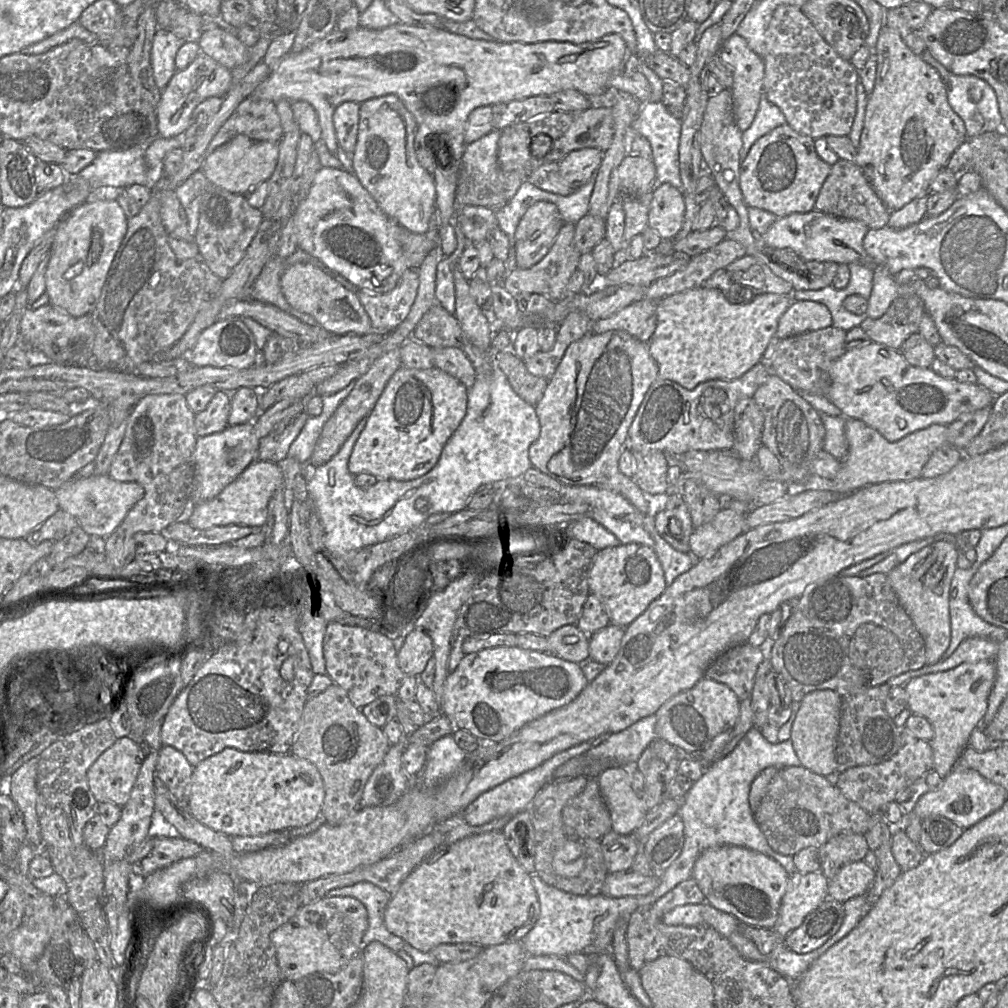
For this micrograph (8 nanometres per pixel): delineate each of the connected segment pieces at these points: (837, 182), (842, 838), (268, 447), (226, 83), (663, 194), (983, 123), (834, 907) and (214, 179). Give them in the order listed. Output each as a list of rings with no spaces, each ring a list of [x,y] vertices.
[[[839,159],[825,180],[814,209],[843,219],[863,222],[869,229],[880,229],[888,224],[891,211],[876,194],[862,170],[853,162]]]
[[[840,833],[818,849],[820,872],[831,880],[844,865],[863,860],[868,851],[863,835]]]
[[[303,410],[283,419],[266,437],[260,439],[257,459],[276,464],[282,463],[308,417]]]
[[[204,53],[198,56],[183,70],[177,70],[167,86],[161,90],[160,101],[156,107],[159,136],[172,138],[184,133],[197,105],[207,98],[221,96],[231,84],[231,70],[219,64]]]
[[[669,183],[656,184],[648,214],[648,226],[663,240],[671,240],[681,230],[685,201],[680,190]]]
[[[930,52],[929,54],[935,62],[935,69],[945,84],[949,105],[964,122],[967,137],[972,138],[985,132],[1001,131],[1002,117],[994,89],[986,81],[976,76],[953,74],[938,62]]]
[[[827,898],[805,917],[798,928],[784,938],[786,948],[798,954],[807,954],[818,949],[839,930],[844,919],[844,914],[843,903]]]
[[[236,135],[206,156],[201,170],[214,185],[231,193],[244,195],[259,183],[267,181],[271,177],[275,170],[278,156],[278,143],[254,141],[246,135]]]

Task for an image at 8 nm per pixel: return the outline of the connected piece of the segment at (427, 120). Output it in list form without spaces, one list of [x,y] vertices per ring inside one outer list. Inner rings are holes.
[[[398,23],[392,26],[389,26],[380,30],[367,29],[361,26],[349,31],[340,31],[334,29],[330,34],[328,34],[323,39],[313,43],[306,49],[301,52],[293,53],[290,52],[286,55],[275,67],[275,69],[270,73],[270,75],[260,83],[253,92],[253,96],[259,99],[265,99],[273,101],[274,103],[280,100],[289,100],[290,102],[294,101],[306,101],[310,103],[315,109],[319,124],[321,127],[321,139],[322,142],[326,145],[328,150],[332,154],[336,154],[337,149],[339,148],[337,136],[335,132],[333,115],[336,108],[344,102],[356,102],[361,104],[370,99],[386,96],[386,95],[396,95],[404,103],[406,108],[415,118],[418,126],[425,125],[427,126],[431,133],[435,136],[439,134],[445,141],[443,145],[443,154],[447,155],[446,158],[441,160],[439,164],[437,163],[436,170],[433,174],[435,188],[436,188],[436,199],[435,199],[435,210],[434,213],[438,215],[440,227],[449,225],[455,221],[455,194],[458,186],[459,170],[462,160],[462,156],[465,149],[464,135],[466,122],[469,114],[478,107],[483,106],[493,106],[495,104],[508,103],[515,100],[522,100],[525,98],[533,96],[551,96],[554,93],[564,91],[564,90],[577,90],[586,96],[599,96],[606,92],[609,88],[609,80],[623,72],[623,65],[626,58],[629,55],[629,49],[623,40],[623,38],[616,33],[610,33],[602,36],[601,38],[595,41],[584,42],[582,44],[574,44],[569,41],[542,41],[536,43],[524,43],[524,42],[501,42],[496,40],[482,40],[482,39],[472,39],[467,36],[458,35],[447,31],[445,28],[435,28],[435,27],[416,27],[409,26],[403,23]]]

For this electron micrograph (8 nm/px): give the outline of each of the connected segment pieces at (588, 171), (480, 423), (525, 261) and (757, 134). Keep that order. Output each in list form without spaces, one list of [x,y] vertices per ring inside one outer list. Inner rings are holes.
[[[596,148],[571,152],[558,162],[561,177],[573,189],[585,185],[602,163],[604,153]]]
[[[494,358],[491,376],[476,376],[474,384],[467,389],[465,416],[445,444],[438,462],[419,478],[378,480],[367,489],[355,484],[355,476],[348,470],[348,461],[367,419],[364,417],[357,424],[328,462],[317,467],[310,465],[307,490],[323,525],[324,546],[333,555],[344,555],[406,533],[432,514],[463,510],[470,497],[482,487],[498,486],[523,476],[532,467],[529,447],[540,433],[535,406],[514,392]],[[421,497],[428,501],[428,506],[420,512],[414,505]]]
[[[540,201],[529,207],[515,232],[517,267],[528,269],[540,262],[551,249],[563,224],[555,204]]]
[[[762,90],[760,104],[755,118],[748,129],[742,133],[742,148],[740,151],[740,165],[748,155],[753,144],[775,128],[787,124],[783,112],[775,104],[768,101]]]

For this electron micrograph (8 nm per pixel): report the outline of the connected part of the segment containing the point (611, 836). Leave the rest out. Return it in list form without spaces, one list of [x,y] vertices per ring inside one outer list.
[[[611,831],[600,839],[600,843],[608,874],[629,871],[642,848],[642,842],[634,833],[624,836]]]

